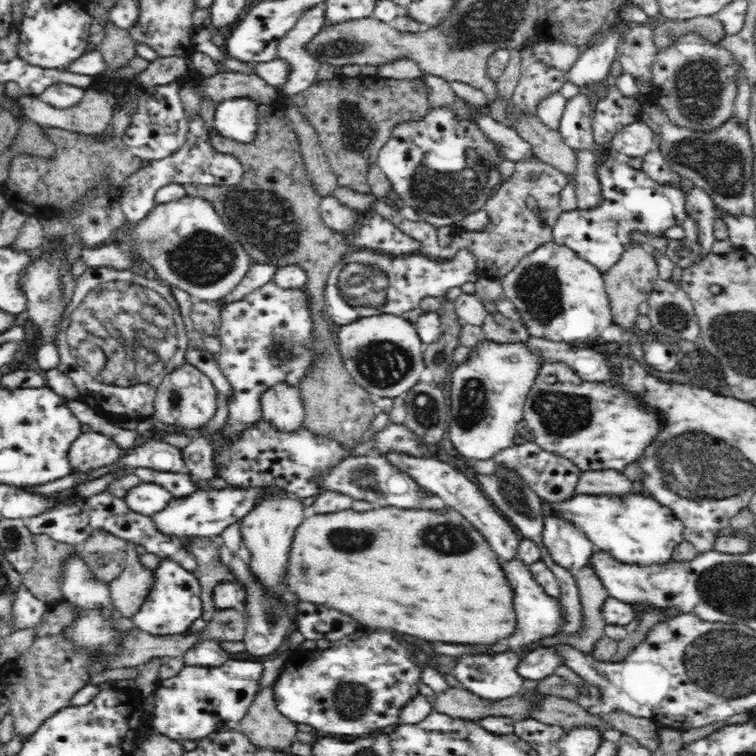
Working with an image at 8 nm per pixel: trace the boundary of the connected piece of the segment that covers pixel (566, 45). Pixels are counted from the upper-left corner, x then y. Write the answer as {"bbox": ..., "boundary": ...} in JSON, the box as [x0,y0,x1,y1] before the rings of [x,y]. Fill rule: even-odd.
{"bbox":[532,39,584,74],"boundary":[[[545,39],[532,48],[532,53],[536,61],[544,63],[550,67],[554,67],[565,74],[571,68],[582,54],[584,48],[569,43],[569,41],[548,42]]]}

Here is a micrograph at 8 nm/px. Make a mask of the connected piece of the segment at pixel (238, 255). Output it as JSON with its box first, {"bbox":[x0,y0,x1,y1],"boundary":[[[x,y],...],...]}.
{"bbox":[117,197,253,301],"boundary":[[[184,197],[169,203],[156,204],[154,208],[141,220],[137,223],[130,223],[124,225],[122,232],[117,234],[117,243],[120,242],[131,242],[133,248],[137,250],[139,258],[143,258],[148,264],[147,266],[155,271],[155,276],[162,278],[162,281],[166,282],[168,286],[174,286],[180,288],[181,290],[186,291],[194,300],[198,301],[217,301],[220,298],[224,298],[226,294],[230,294],[234,288],[240,284],[243,280],[243,277],[246,276],[248,268],[252,265],[253,261],[250,258],[250,255],[246,252],[246,249],[240,244],[237,238],[234,236],[234,233],[224,224],[223,218],[216,212],[216,209],[209,203],[209,201],[204,200],[202,197]]]}

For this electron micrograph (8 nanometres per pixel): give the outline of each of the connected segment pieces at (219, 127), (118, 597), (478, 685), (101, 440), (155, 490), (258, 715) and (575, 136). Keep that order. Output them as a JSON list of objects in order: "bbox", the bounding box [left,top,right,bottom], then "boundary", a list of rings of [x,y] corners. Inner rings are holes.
[{"bbox":[214,97,259,145],"boundary":[[[236,97],[222,101],[216,105],[214,130],[239,145],[249,145],[257,139],[259,117],[258,103],[253,99]]]},{"bbox":[108,544,156,619],"boundary":[[[131,544],[128,548],[126,568],[123,568],[123,571],[108,584],[118,613],[133,619],[152,591],[154,582],[156,582],[156,573],[138,561],[134,544]]]},{"bbox":[452,652,523,700],"boundary":[[[500,652],[500,654],[466,655],[457,660],[452,674],[457,678],[458,685],[484,699],[499,700],[521,693],[523,678],[518,674],[517,666],[521,661],[520,654]]]},{"bbox":[70,433,122,474],"boundary":[[[82,433],[70,448],[70,461],[74,468],[72,474],[88,474],[108,466],[121,458],[121,452],[122,448],[102,433]]]},{"bbox":[124,482,175,518],"boundary":[[[141,482],[126,492],[124,504],[130,511],[152,518],[174,499],[175,497],[166,488],[158,484]]]},{"bbox":[240,685,298,748],"boundary":[[[272,685],[257,692],[240,726],[258,748],[288,748],[298,732],[296,723],[278,712]]]},{"bbox":[560,92,595,151],"boundary":[[[579,92],[567,99],[564,115],[561,116],[560,135],[572,151],[588,151],[595,146],[592,128],[592,102]]]}]

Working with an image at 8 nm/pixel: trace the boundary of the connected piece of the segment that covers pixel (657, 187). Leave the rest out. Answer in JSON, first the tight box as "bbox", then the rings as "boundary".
{"bbox":[553,157,688,274],"boundary":[[[612,157],[606,158],[602,164],[597,166],[597,177],[599,178],[602,200],[594,208],[561,212],[560,218],[553,228],[553,240],[558,244],[568,245],[574,252],[580,255],[600,269],[604,274],[610,270],[614,263],[622,256],[622,252],[631,244],[632,232],[643,232],[652,236],[661,236],[672,226],[681,226],[688,215],[685,209],[687,192],[679,186],[658,184],[652,180],[642,169],[634,169],[626,162]]]}

